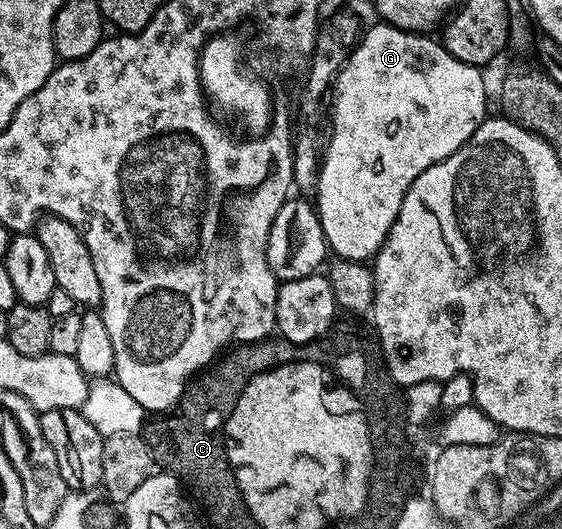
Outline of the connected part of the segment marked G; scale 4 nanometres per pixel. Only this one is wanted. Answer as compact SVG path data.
M383 21L377 22L377 27L372 27L368 32L361 34L359 36L358 42L347 52L347 60L344 65L340 68L335 76L335 80L331 86L330 90L330 100L332 99L332 136L327 136L326 146L322 151L322 158L319 160L319 175L317 177L316 188L314 192L314 206L316 209L317 215L320 216L320 224L322 225L322 233L326 237L326 241L328 242L331 254L333 256L342 258L342 259L355 259L357 261L368 261L375 256L376 252L379 251L381 245L384 243L384 239L390 233L390 229L394 225L394 221L398 217L398 209L402 205L402 201L404 200L404 194L408 192L410 189L410 185L412 182L418 178L418 176L425 171L426 169L430 169L430 165L434 165L435 163L440 163L446 157L450 157L454 154L456 150L461 147L467 141L471 135L479 129L481 123L484 122L486 116L489 114L488 111L488 91L484 88L484 71L479 67L475 67L474 65L470 65L466 61L458 61L458 57L454 57L444 48L443 42L437 41L436 43L432 39L427 39L427 34L417 33L414 31L404 31L401 27L394 27L390 23L385 23Z

